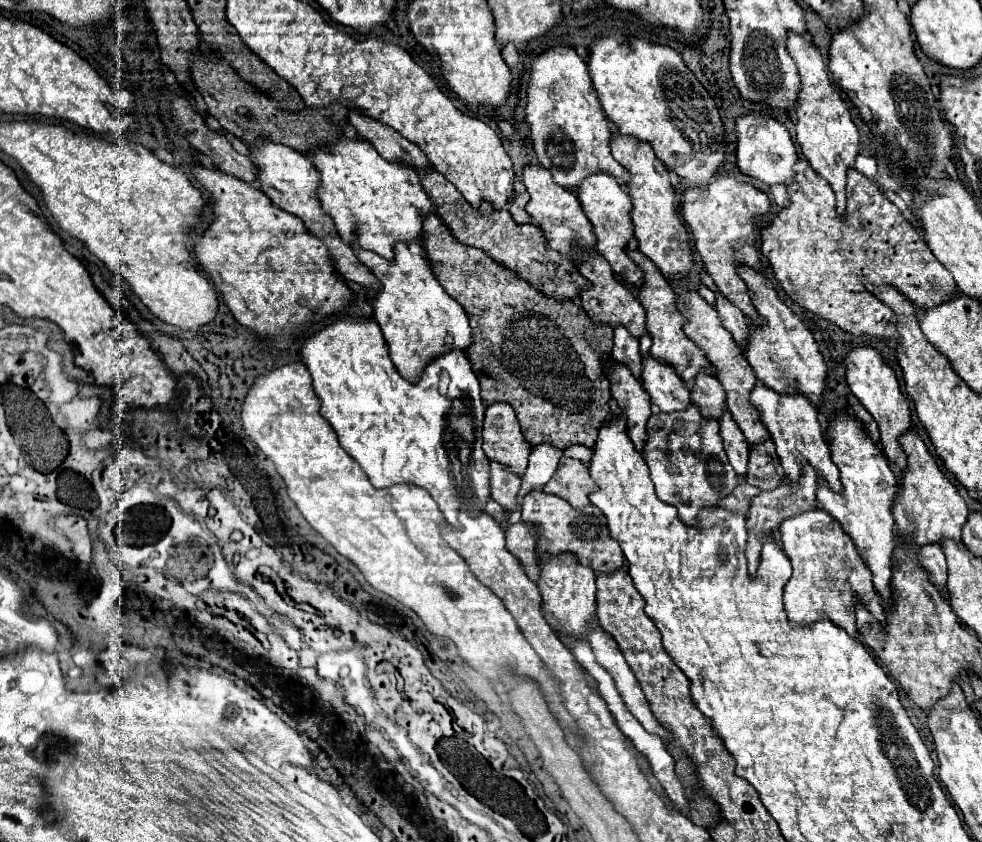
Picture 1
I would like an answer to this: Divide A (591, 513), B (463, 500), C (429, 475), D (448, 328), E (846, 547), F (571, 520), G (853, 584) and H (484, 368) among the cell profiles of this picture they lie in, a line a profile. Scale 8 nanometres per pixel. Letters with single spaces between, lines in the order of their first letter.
A F
B C
D
E G
H

